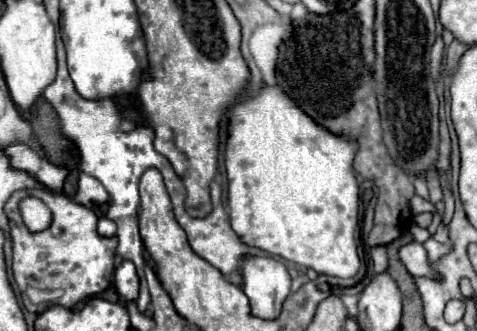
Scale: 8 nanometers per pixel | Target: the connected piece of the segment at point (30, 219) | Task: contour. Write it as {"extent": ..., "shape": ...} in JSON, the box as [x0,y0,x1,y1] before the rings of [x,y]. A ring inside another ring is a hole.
{"extent":[20,198,52,232],"shape":[[[26,198],[26,200],[22,200],[22,204],[20,204],[20,214],[22,214],[22,218],[24,218],[24,224],[32,230],[32,232],[40,232],[40,230],[44,230],[44,228],[48,228],[50,226],[50,222],[52,222],[52,214],[50,214],[50,210],[46,208],[46,204],[42,202],[42,200],[38,200],[38,198]]]}

